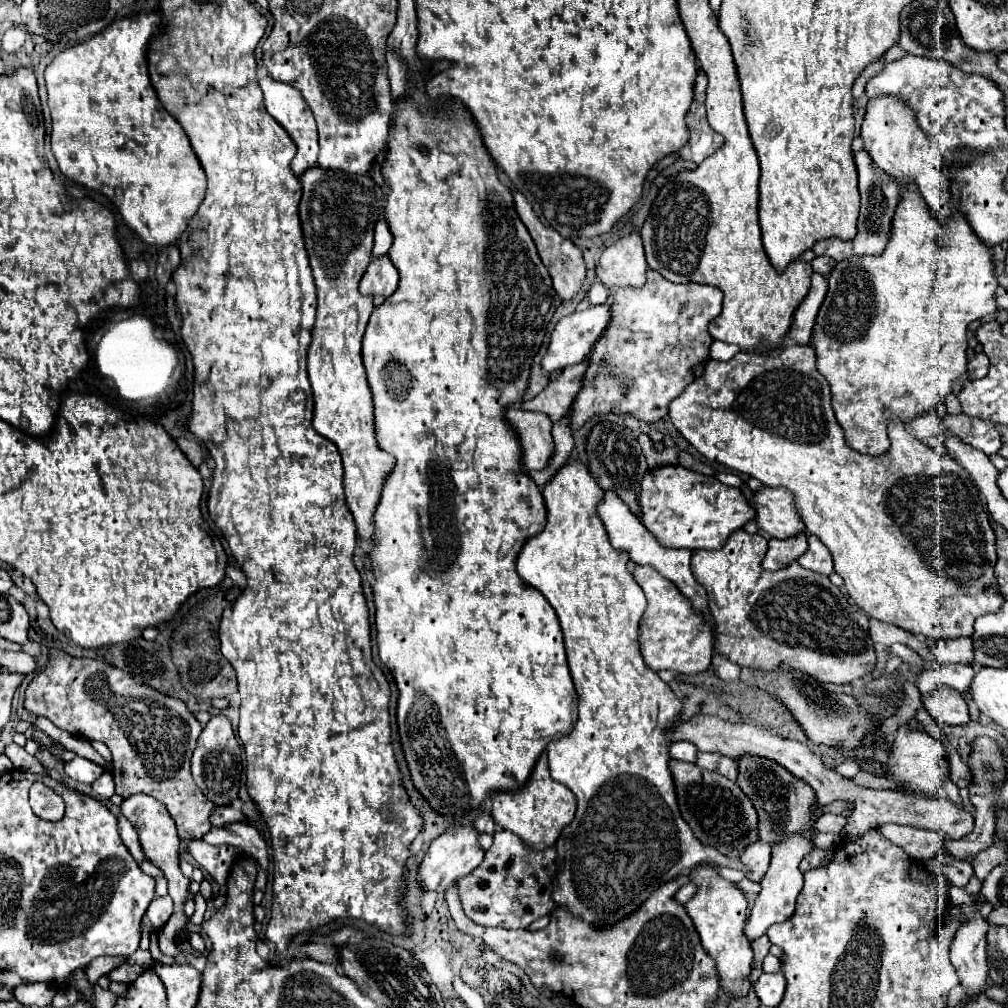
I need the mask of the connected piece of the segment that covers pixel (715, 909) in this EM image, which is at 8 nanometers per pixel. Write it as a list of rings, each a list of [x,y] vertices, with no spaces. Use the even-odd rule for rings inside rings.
[[[710,863],[694,867],[690,873],[690,881],[696,885],[698,891],[684,907],[688,915],[692,917],[696,931],[700,933],[706,953],[712,955],[716,961],[720,985],[732,997],[744,997],[750,989],[748,975],[752,969],[752,947],[750,947],[748,937],[744,935],[744,925],[748,919],[746,895],[742,889],[736,887],[736,883],[724,879]]]

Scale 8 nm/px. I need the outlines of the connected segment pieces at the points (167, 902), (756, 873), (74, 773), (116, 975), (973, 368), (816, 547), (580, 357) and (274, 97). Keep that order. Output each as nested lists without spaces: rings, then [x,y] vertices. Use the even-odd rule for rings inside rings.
[[[170,895],[154,897],[148,911],[146,911],[146,917],[152,923],[152,927],[162,927],[170,919],[172,911],[174,911],[174,903],[172,903]]]
[[[758,841],[740,853],[740,863],[748,867],[744,871],[746,879],[760,881],[764,877],[764,873],[768,871],[768,865],[770,865],[770,851],[772,851],[770,845]]]
[[[74,757],[72,761],[66,761],[64,763],[64,771],[70,779],[78,781],[78,783],[84,783],[84,785],[92,785],[100,775],[106,773],[104,767],[84,759],[84,757]]]
[[[123,964],[107,975],[110,981],[130,984],[142,973],[142,971],[145,971],[145,969],[144,966]]]
[[[984,352],[976,353],[968,361],[968,373],[972,379],[980,379],[988,373],[989,365],[989,359]]]
[[[808,535],[808,551],[798,559],[798,563],[804,569],[822,573],[822,575],[830,575],[834,571],[832,567],[832,555],[828,551],[828,547],[814,535]]]
[[[592,305],[584,311],[574,311],[572,315],[562,317],[552,333],[552,343],[548,347],[548,353],[542,359],[542,369],[546,373],[554,373],[558,369],[584,361],[590,355],[590,351],[594,349],[596,341],[606,333],[606,327],[610,325],[610,321],[612,321],[610,305]]]
[[[264,75],[260,79],[260,87],[264,91],[264,107],[266,107],[266,111],[288,131],[288,135],[292,137],[292,141],[298,147],[298,153],[292,159],[290,167],[292,167],[294,175],[300,177],[308,167],[312,167],[318,161],[320,147],[318,147],[318,131],[316,131],[314,115],[312,115],[312,111],[310,111],[310,107],[306,103],[306,99],[302,97],[302,93],[296,87],[280,83],[280,81],[274,81],[270,75]]]

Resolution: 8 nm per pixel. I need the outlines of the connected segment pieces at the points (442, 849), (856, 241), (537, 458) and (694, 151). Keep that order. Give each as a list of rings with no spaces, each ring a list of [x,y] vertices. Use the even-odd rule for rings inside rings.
[[[462,825],[462,827],[446,829],[442,835],[438,835],[432,841],[432,845],[420,865],[420,879],[426,887],[426,891],[446,891],[452,883],[456,883],[460,877],[468,875],[482,863],[484,849],[480,847],[478,837],[480,837],[480,833],[472,825]]]
[[[864,149],[854,153],[854,157],[856,157],[856,167],[858,167],[858,189],[860,189],[860,199],[862,199],[860,201],[860,215],[858,215],[858,233],[850,241],[830,237],[830,239],[818,241],[812,247],[812,251],[816,255],[830,255],[834,261],[842,261],[852,255],[878,255],[878,253],[882,253],[888,243],[888,237],[890,237],[892,215],[896,209],[896,203],[900,199],[900,185],[894,181],[892,175],[888,175],[886,171],[876,167]]]
[[[510,407],[506,411],[506,419],[512,427],[516,427],[524,451],[526,469],[546,469],[554,455],[552,419],[546,413],[524,411],[520,407]]]
[[[700,71],[698,79],[696,79],[696,87],[694,87],[694,103],[692,103],[692,107],[688,111],[688,117],[686,117],[690,139],[676,153],[680,159],[694,161],[694,163],[704,161],[708,155],[712,155],[718,149],[718,145],[714,143],[716,141],[716,133],[710,131],[710,125],[706,121],[706,107],[704,107],[706,85],[708,85],[708,79]]]

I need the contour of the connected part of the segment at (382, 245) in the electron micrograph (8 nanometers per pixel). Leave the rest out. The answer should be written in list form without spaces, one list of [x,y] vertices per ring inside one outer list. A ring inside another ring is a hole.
[[[380,219],[374,227],[374,251],[372,251],[372,255],[374,257],[386,255],[390,247],[392,247],[392,233],[388,229],[388,223],[384,219]]]

